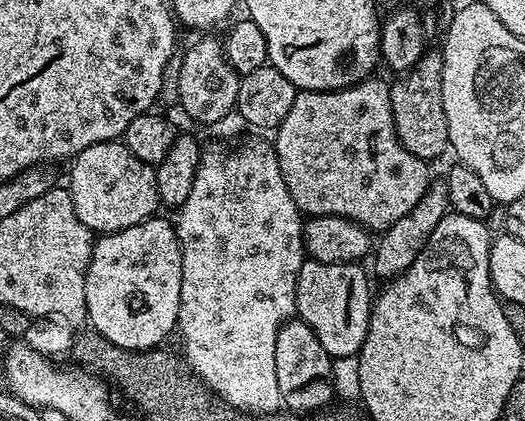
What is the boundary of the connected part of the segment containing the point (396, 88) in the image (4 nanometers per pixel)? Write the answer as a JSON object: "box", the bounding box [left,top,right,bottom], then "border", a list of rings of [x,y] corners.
{"box":[390,47,448,162],"border":[[[431,47],[409,72],[396,76],[390,82],[391,110],[393,111],[393,123],[397,135],[401,139],[403,149],[407,153],[417,155],[423,161],[434,162],[434,157],[439,157],[443,152],[448,152],[447,120],[445,119],[445,103],[443,102],[443,55],[438,48]]]}

